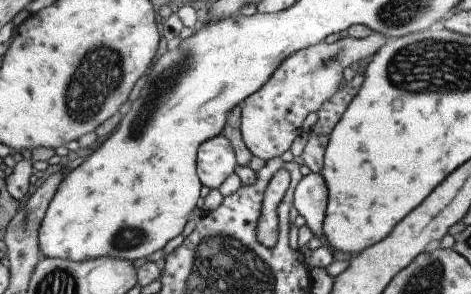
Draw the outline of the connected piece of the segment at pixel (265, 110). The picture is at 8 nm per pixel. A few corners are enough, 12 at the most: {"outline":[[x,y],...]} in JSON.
{"outline":[[345,36],[284,59],[240,104],[240,136],[265,161],[287,151],[343,70],[385,41]]}

